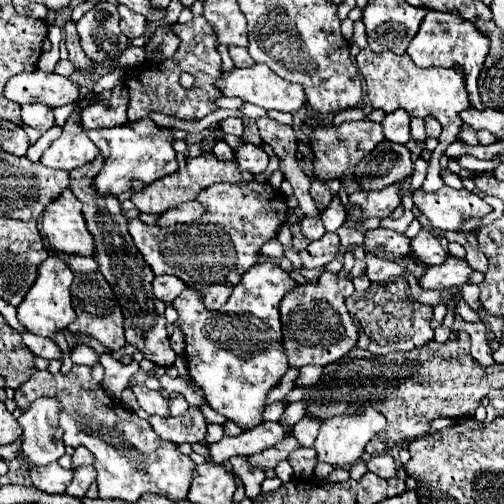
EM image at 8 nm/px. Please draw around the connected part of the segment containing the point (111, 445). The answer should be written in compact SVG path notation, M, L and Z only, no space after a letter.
M73 366L67 376L61 372L53 376L47 370L35 372L15 392L17 408L27 410L31 400L39 396L55 396L61 402L61 428L65 432L65 446L85 446L95 454L99 498L125 502L135 502L143 494L159 494L169 500L187 498L195 470L193 460L181 454L175 444L161 440L147 420L123 408L117 400L113 402L101 384L91 378L89 366Z

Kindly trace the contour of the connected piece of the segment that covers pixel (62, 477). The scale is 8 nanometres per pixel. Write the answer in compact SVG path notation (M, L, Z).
M57 462L29 470L29 478L33 486L47 494L65 494L67 486L71 484L71 476L73 476L73 470L61 468Z

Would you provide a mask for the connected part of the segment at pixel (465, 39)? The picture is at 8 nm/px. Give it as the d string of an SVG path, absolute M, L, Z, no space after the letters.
M429 10L423 18L423 24L417 32L417 36L407 46L407 54L417 66L437 66L437 68L461 68L465 74L467 94L471 96L473 108L483 108L479 90L477 90L477 78L483 68L485 56L489 52L489 40L483 36L471 22L461 20L461 16L453 12L435 12Z

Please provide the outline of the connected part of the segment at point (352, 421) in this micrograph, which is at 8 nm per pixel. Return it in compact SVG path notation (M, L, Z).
M367 408L363 414L345 414L345 416L329 418L321 424L319 436L313 444L313 448L317 452L317 460L327 462L333 468L349 468L361 458L365 444L383 428L385 428L385 418L383 418L383 414L375 412L373 408Z

